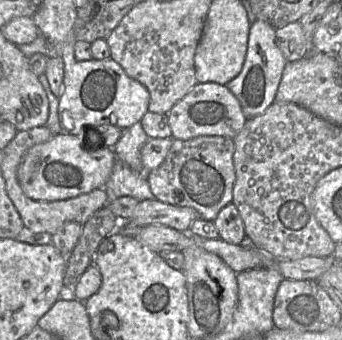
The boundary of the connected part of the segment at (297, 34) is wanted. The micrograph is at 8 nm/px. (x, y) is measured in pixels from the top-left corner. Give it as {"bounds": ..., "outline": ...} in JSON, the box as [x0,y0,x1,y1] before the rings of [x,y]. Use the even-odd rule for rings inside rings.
{"bounds":[275,22,313,62],"outline":[[[299,22],[276,29],[275,43],[287,62],[297,61],[307,56],[313,49],[312,40],[310,46],[310,40]]]}

